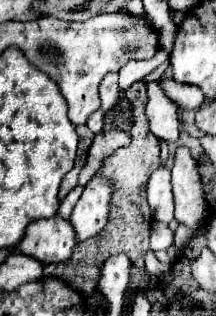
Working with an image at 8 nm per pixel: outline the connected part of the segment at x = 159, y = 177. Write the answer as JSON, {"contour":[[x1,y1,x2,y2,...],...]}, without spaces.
{"contour":[[160,166,148,178,148,204,154,220,169,223,174,219,174,202,172,202,172,186,170,186,170,168]]}

